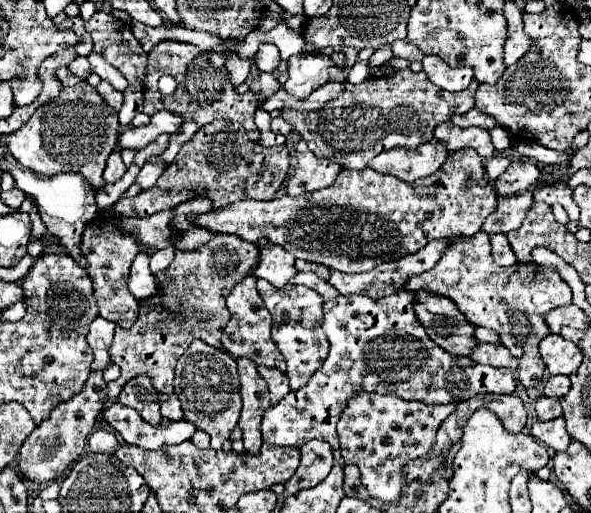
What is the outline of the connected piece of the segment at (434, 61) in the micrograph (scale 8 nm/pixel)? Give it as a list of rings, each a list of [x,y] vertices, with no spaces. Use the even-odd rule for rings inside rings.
[[[426,56],[422,60],[422,66],[424,66],[424,72],[428,74],[430,82],[442,90],[448,90],[448,92],[466,90],[474,78],[474,70],[470,70],[466,66],[464,68],[450,68],[438,56]]]

